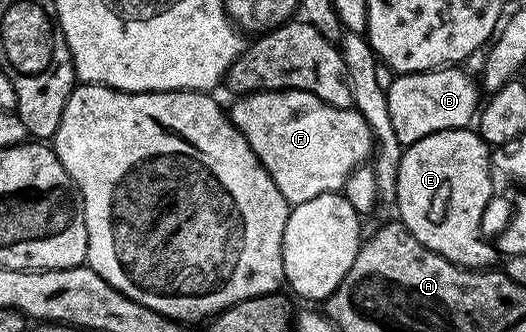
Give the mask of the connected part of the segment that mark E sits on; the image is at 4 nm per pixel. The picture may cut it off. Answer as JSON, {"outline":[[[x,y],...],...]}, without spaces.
{"outline":[[[472,127],[439,130],[419,138],[402,151],[395,206],[399,222],[427,246],[453,264],[470,270],[489,270],[499,260],[492,243],[481,237],[481,223],[493,196],[491,148]]]}

